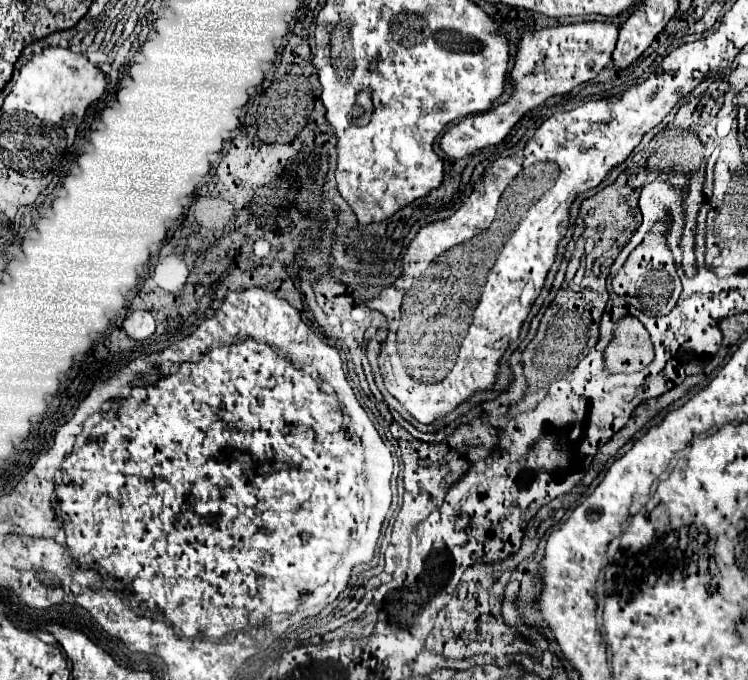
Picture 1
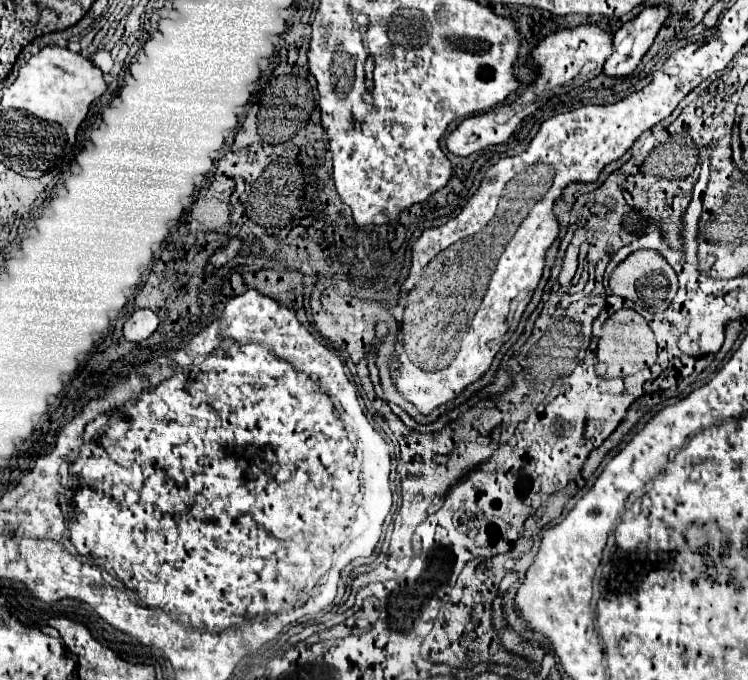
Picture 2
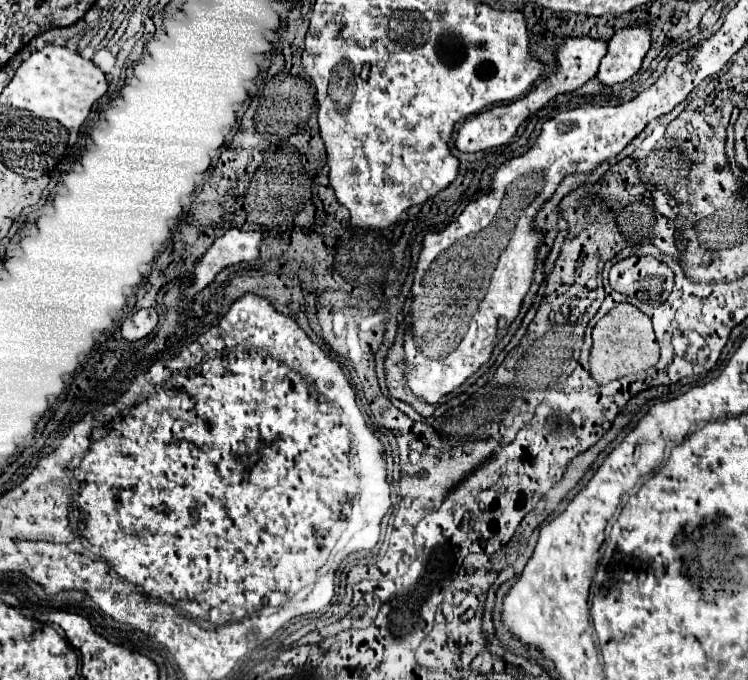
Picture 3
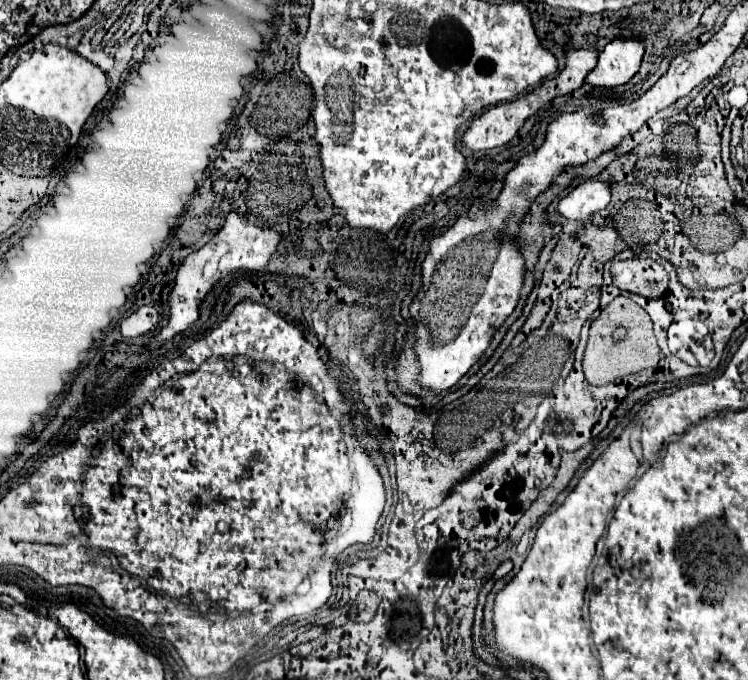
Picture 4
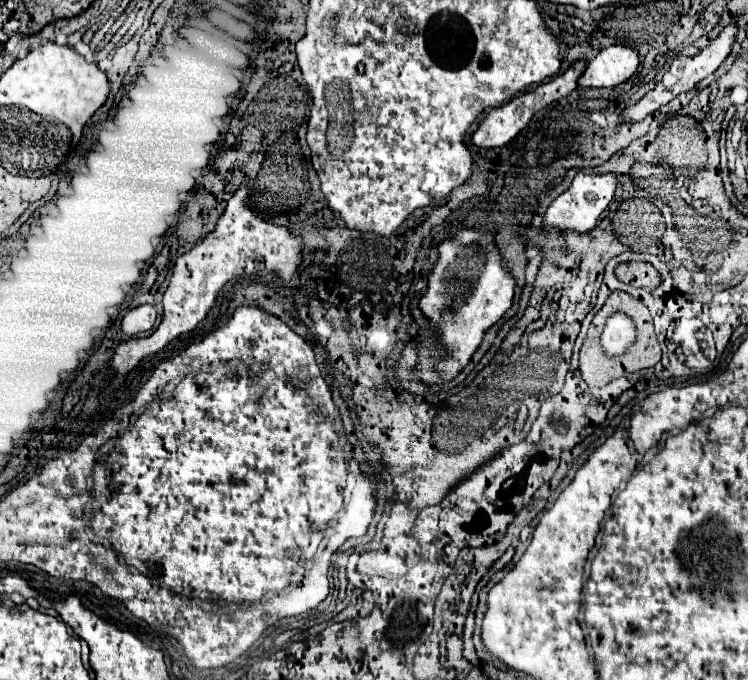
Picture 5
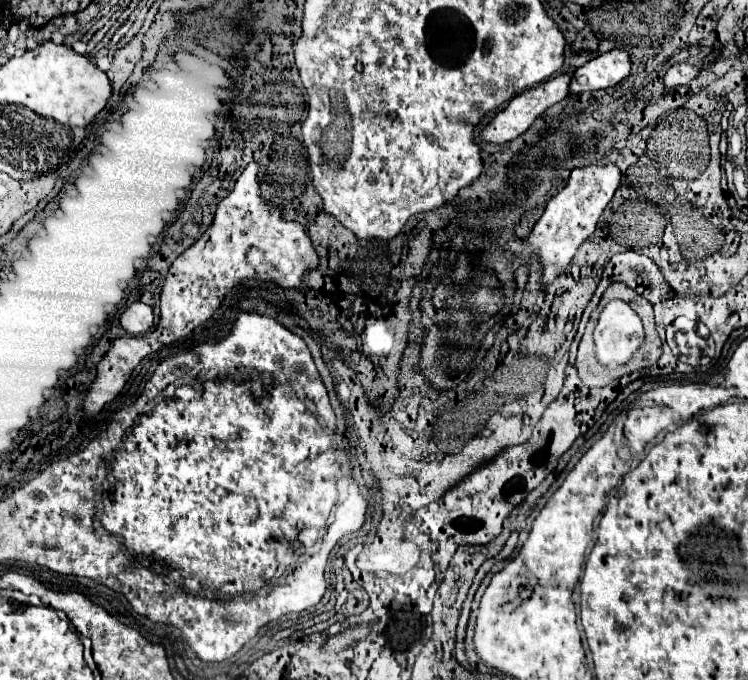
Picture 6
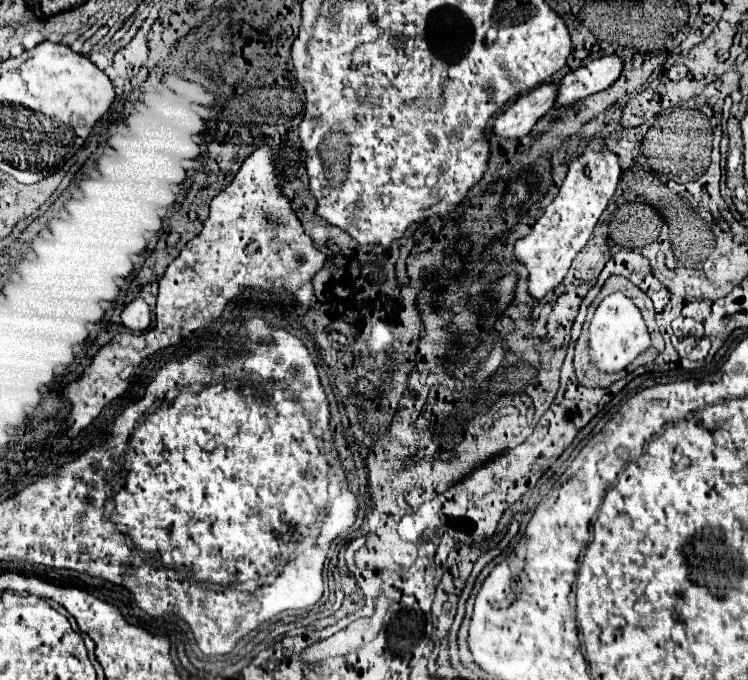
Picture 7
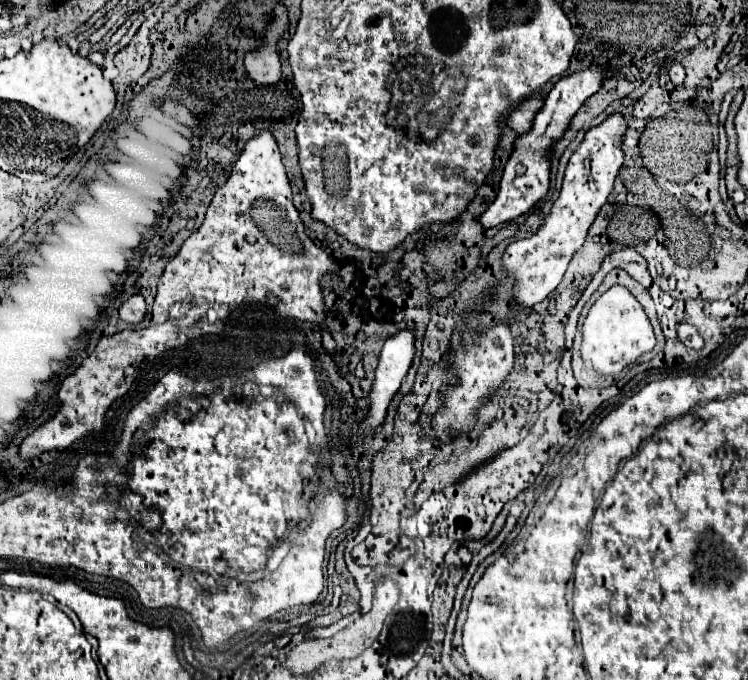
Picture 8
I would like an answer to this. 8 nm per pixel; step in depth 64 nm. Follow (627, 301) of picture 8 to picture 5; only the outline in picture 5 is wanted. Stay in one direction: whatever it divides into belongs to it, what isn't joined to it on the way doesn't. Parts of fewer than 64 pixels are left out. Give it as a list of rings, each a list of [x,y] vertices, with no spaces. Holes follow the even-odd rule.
[[[612,314],[606,320],[604,332],[602,332],[602,344],[608,356],[620,356],[620,352],[624,352],[628,344],[632,344],[632,338],[636,338],[636,328],[632,320],[628,320],[622,314]]]

